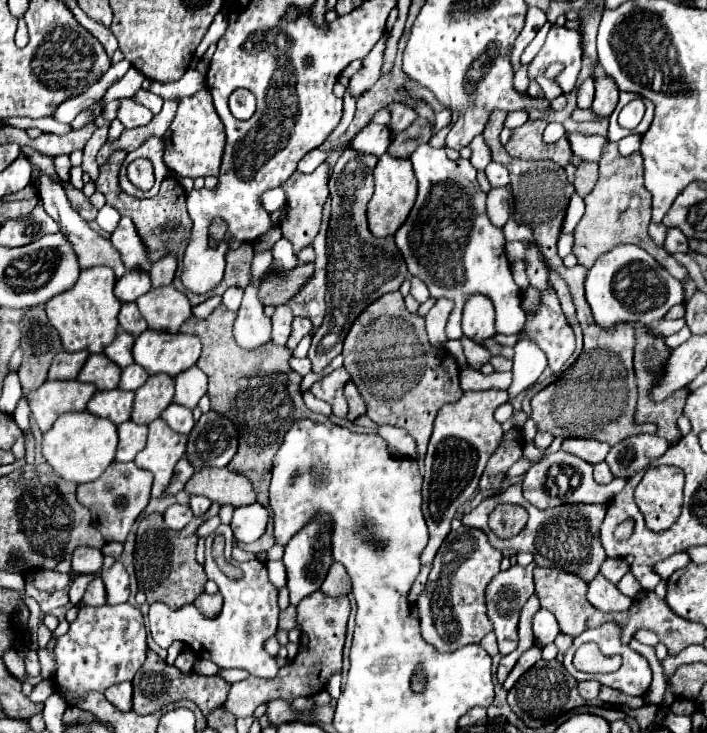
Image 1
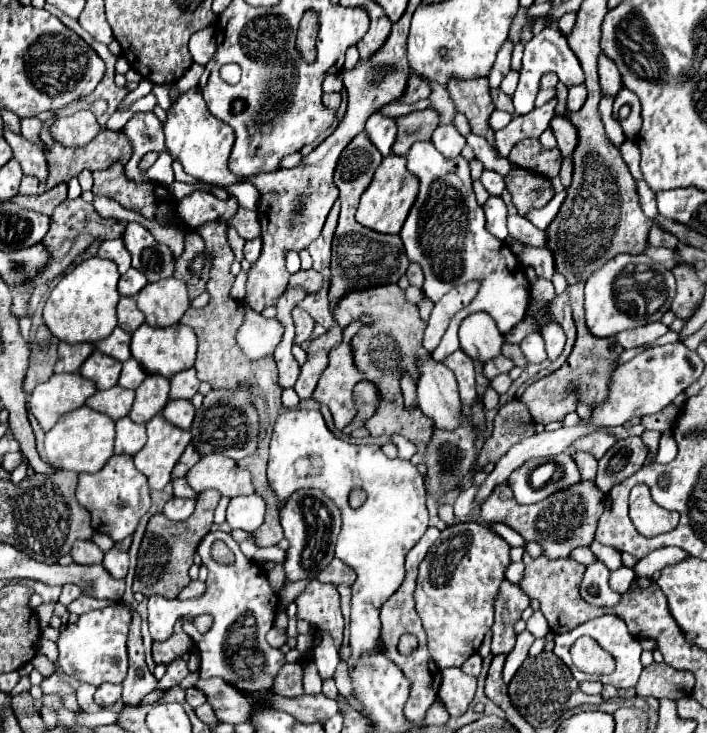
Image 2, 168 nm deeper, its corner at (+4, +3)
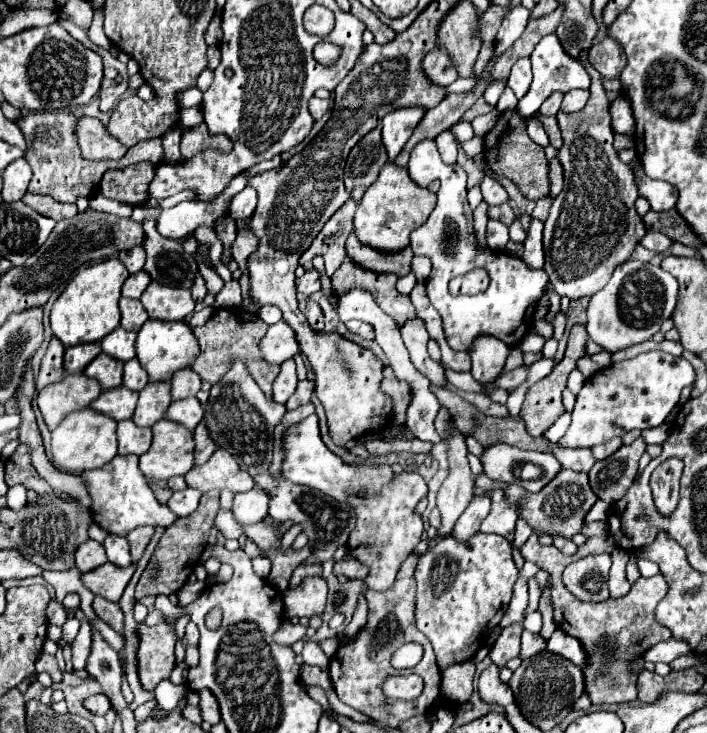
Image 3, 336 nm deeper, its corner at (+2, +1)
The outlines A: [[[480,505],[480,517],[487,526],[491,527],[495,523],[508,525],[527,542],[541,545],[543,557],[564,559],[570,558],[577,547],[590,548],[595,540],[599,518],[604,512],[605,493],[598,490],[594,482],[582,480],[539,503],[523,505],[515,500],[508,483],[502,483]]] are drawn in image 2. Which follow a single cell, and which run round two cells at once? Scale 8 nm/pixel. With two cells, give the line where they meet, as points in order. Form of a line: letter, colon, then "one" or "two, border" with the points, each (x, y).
A: one

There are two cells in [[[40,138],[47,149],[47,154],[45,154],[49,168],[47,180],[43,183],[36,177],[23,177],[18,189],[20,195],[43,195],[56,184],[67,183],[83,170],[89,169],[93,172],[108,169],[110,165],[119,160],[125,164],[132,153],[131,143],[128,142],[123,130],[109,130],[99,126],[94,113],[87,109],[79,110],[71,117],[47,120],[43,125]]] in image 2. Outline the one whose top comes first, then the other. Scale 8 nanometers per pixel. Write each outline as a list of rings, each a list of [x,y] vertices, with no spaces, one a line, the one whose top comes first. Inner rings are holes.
[[[79,110],[71,117],[58,118],[50,127],[50,135],[62,146],[85,147],[101,130],[94,113]]]
[[[47,120],[40,133],[40,138],[42,138],[43,144],[45,144],[47,149],[47,154],[45,154],[49,168],[47,180],[43,183],[36,177],[23,177],[20,182],[20,188],[18,189],[18,194],[20,195],[43,195],[44,192],[52,189],[56,184],[67,183],[72,177],[77,176],[83,170],[89,169],[89,171],[93,172],[108,169],[108,167],[116,161],[120,160],[122,164],[125,164],[128,162],[128,159],[130,159],[132,153],[131,143],[128,142],[128,138],[124,135],[123,130],[109,130],[102,127],[91,143],[88,143],[85,147],[71,148],[60,145],[60,143],[54,141],[54,138],[50,135],[49,130],[54,122],[55,120]]]

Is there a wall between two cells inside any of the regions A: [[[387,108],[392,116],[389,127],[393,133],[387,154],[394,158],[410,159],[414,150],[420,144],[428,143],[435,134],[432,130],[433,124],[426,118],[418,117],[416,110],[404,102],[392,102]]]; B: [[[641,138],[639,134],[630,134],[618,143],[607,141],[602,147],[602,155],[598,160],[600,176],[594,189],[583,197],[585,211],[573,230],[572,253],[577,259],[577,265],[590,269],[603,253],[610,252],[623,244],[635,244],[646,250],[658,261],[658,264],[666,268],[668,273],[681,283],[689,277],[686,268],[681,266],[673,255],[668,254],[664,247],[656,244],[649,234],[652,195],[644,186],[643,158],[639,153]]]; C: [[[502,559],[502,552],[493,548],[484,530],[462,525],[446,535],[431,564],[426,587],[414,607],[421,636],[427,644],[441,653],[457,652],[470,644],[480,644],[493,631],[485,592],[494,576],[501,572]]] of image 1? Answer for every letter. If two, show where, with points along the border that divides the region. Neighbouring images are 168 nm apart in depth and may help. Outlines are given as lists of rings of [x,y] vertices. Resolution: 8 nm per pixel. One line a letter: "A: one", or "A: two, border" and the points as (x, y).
A: two, border (417, 117), (405, 127), (393, 135)
B: two, border (617, 143), (618, 151), (622, 155), (627, 156), (635, 151), (638, 152)
C: one

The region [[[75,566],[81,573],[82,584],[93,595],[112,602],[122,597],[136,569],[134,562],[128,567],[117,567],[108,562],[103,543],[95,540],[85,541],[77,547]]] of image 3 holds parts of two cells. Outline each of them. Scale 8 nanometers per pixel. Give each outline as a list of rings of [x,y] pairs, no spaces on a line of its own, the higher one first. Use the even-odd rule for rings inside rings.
[[[85,541],[77,547],[75,553],[75,566],[81,574],[93,571],[108,562],[103,543],[98,541]]]
[[[104,562],[97,569],[81,574],[81,582],[93,595],[117,602],[124,594],[135,569],[134,562],[128,567],[117,567],[114,563]]]

